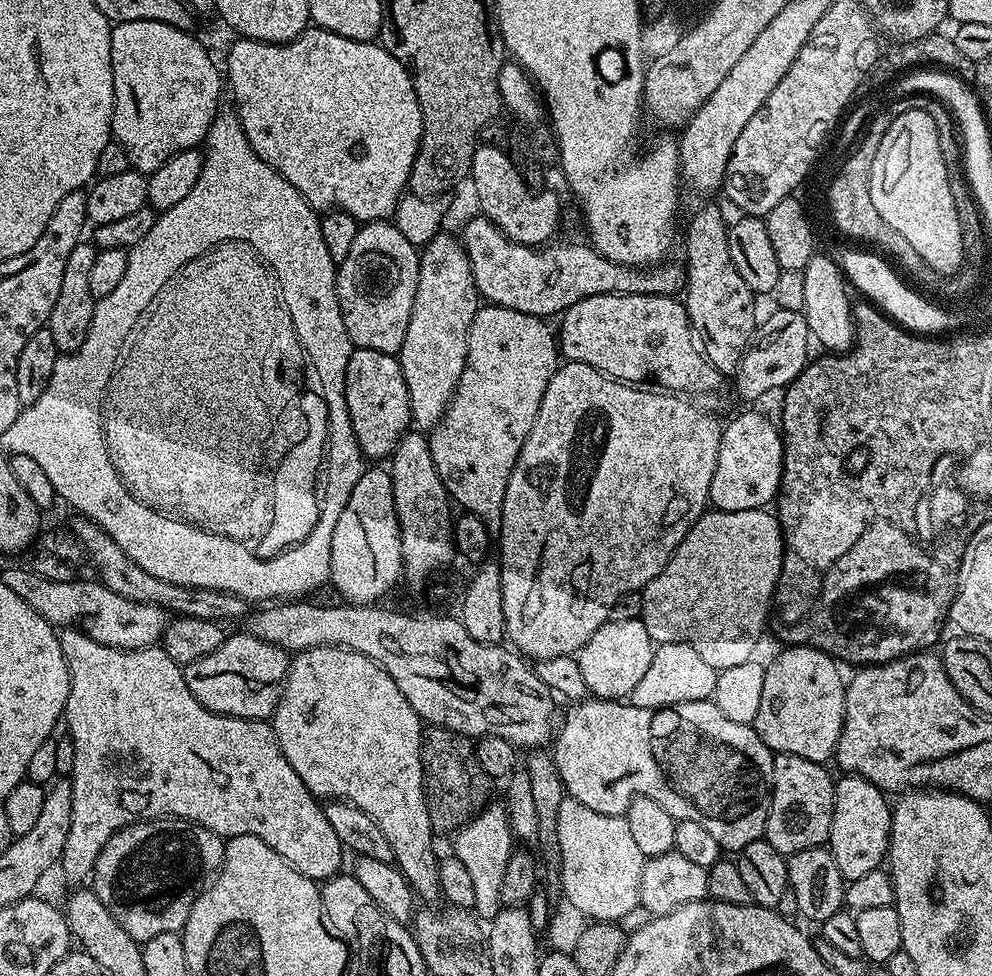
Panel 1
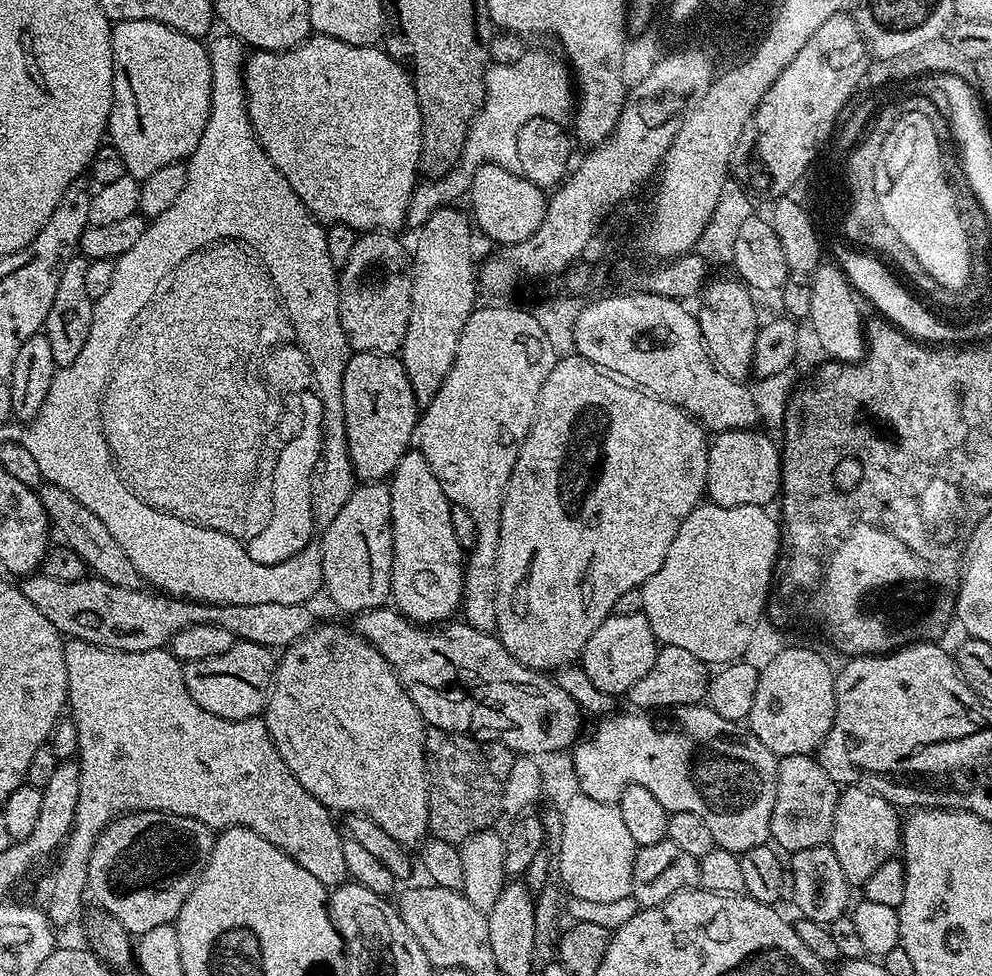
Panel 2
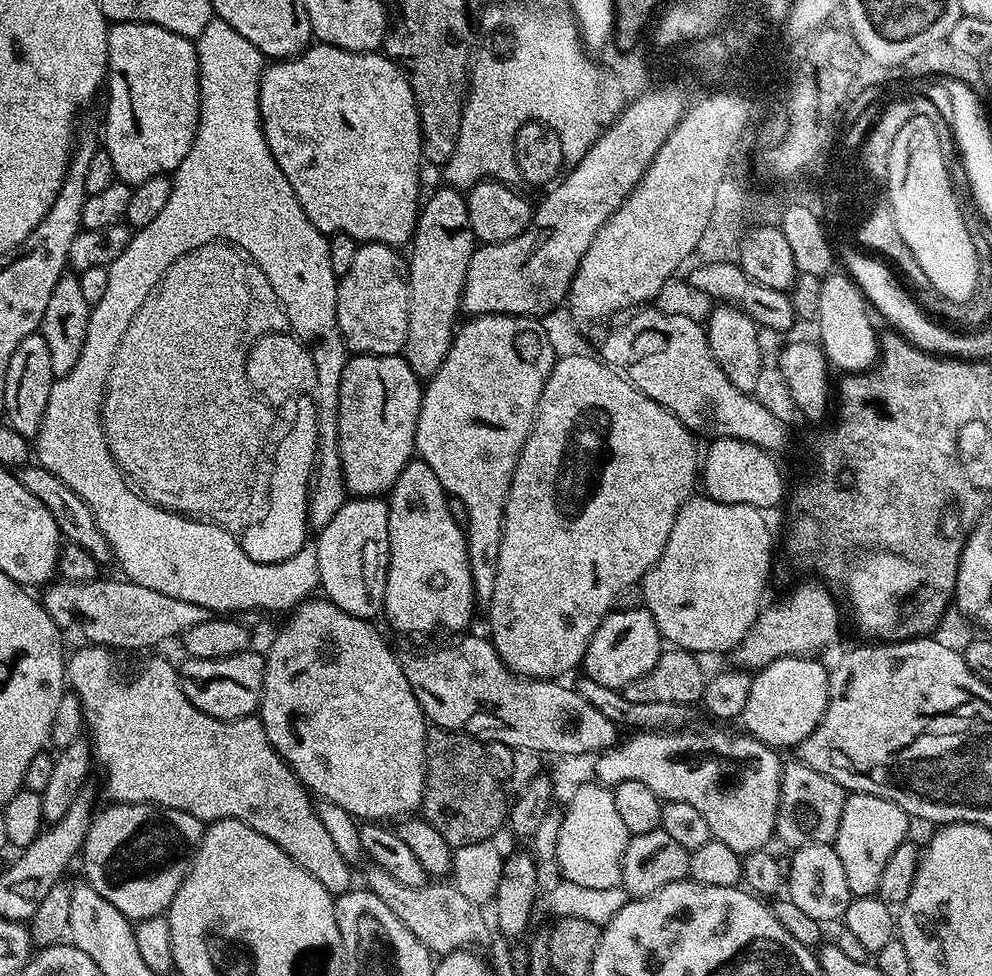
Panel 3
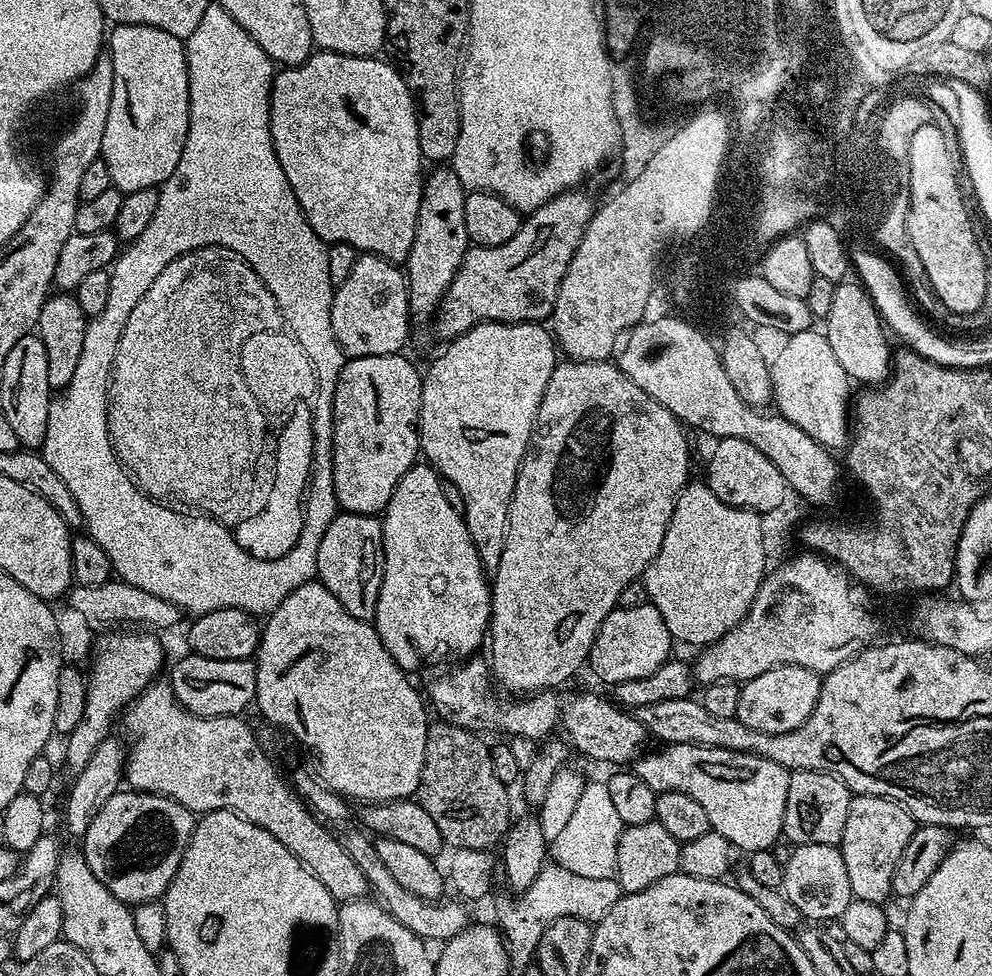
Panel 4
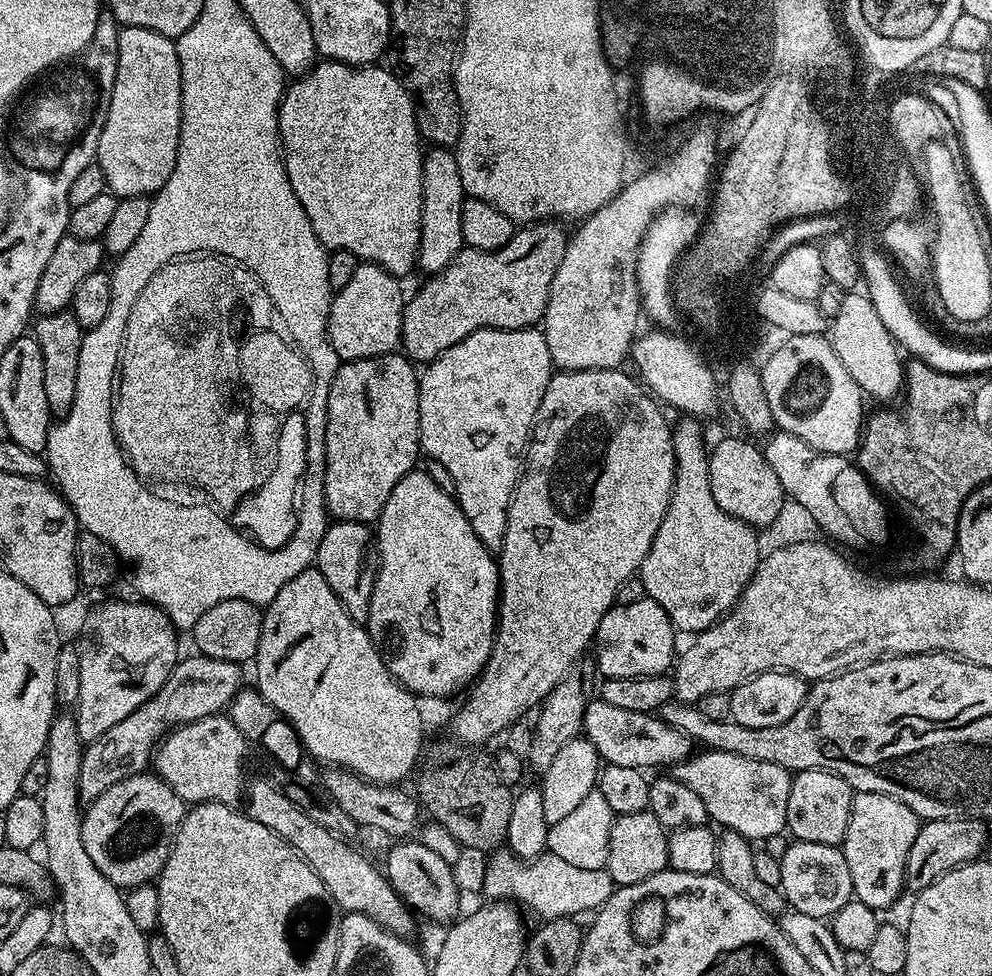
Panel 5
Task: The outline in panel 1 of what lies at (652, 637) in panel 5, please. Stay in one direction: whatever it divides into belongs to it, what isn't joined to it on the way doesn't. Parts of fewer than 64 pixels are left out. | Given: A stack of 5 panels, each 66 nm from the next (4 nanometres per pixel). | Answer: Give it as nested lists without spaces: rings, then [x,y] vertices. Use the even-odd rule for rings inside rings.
[[[644,621],[614,622],[602,625],[579,650],[578,659],[582,677],[589,693],[601,700],[619,700],[631,697],[634,686],[646,675],[654,641],[646,634]]]

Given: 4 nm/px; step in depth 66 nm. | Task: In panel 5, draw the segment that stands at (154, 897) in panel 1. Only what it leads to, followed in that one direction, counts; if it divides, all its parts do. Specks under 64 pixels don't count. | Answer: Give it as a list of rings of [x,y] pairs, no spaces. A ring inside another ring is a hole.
[[[127,776],[87,805],[80,822],[86,854],[90,854],[94,866],[98,866],[116,888],[127,890],[151,884],[166,866],[166,858],[182,826],[185,811],[184,800],[178,798],[178,794],[174,794],[159,776]]]

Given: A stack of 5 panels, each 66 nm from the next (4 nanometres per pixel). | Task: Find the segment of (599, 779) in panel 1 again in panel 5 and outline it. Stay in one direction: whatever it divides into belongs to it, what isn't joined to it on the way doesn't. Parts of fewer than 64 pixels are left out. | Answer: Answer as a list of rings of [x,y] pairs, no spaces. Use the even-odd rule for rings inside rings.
[[[700,750],[692,754],[687,760],[675,765],[674,775],[678,782],[690,786],[698,798],[702,798],[709,817],[721,824],[721,829],[736,831],[751,842],[763,842],[772,836],[779,836],[787,829],[786,806],[790,798],[790,786],[793,773],[778,766],[774,762],[754,762],[754,758],[742,758],[738,754],[729,752],[713,752]]]

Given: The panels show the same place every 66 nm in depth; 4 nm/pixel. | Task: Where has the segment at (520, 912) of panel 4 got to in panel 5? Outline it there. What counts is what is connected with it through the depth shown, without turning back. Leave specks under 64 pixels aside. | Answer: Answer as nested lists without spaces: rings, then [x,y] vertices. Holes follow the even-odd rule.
[[[500,848],[488,856],[486,875],[483,878],[483,890],[481,895],[492,902],[511,902],[526,906],[542,920],[554,918],[576,918],[579,912],[595,913],[615,892],[616,885],[610,878],[607,869],[583,870],[563,861],[553,852],[545,851],[541,856],[536,857],[533,862],[527,862],[513,855],[507,848]]]

